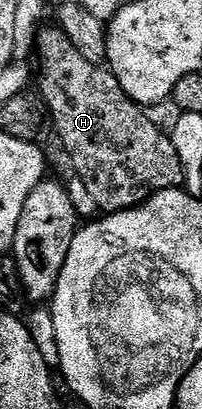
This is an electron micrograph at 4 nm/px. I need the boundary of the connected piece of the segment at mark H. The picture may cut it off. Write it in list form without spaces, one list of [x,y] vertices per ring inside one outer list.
[[[58,25],[45,28],[35,47],[39,50],[40,67],[37,94],[49,109],[54,134],[63,142],[63,151],[75,170],[74,178],[89,189],[100,212],[132,211],[134,207],[143,206],[143,200],[156,191],[184,186],[181,157],[177,157],[177,149],[173,149],[170,134],[166,130],[159,131],[158,125],[147,116],[150,114],[121,89],[121,81],[117,81],[112,71],[106,66],[90,64]]]

